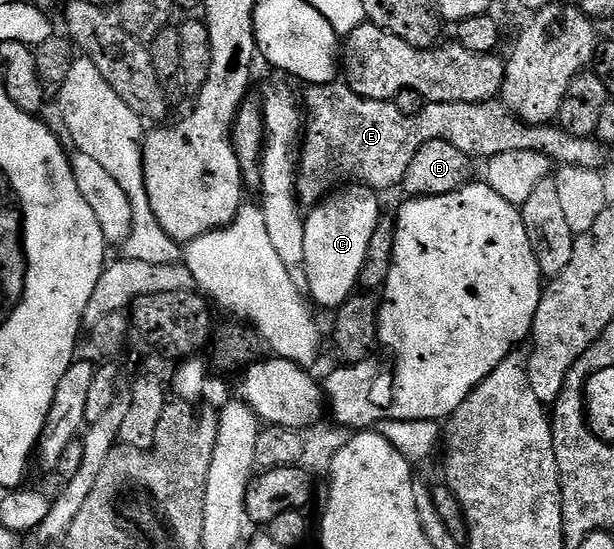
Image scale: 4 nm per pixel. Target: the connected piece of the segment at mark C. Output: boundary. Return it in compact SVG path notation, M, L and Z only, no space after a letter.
M343 186L332 191L326 199L306 213L303 221L305 226L303 269L307 275L306 289L316 305L319 303L323 308L337 310L356 291L371 239L381 228L379 196L380 193L374 188Z

